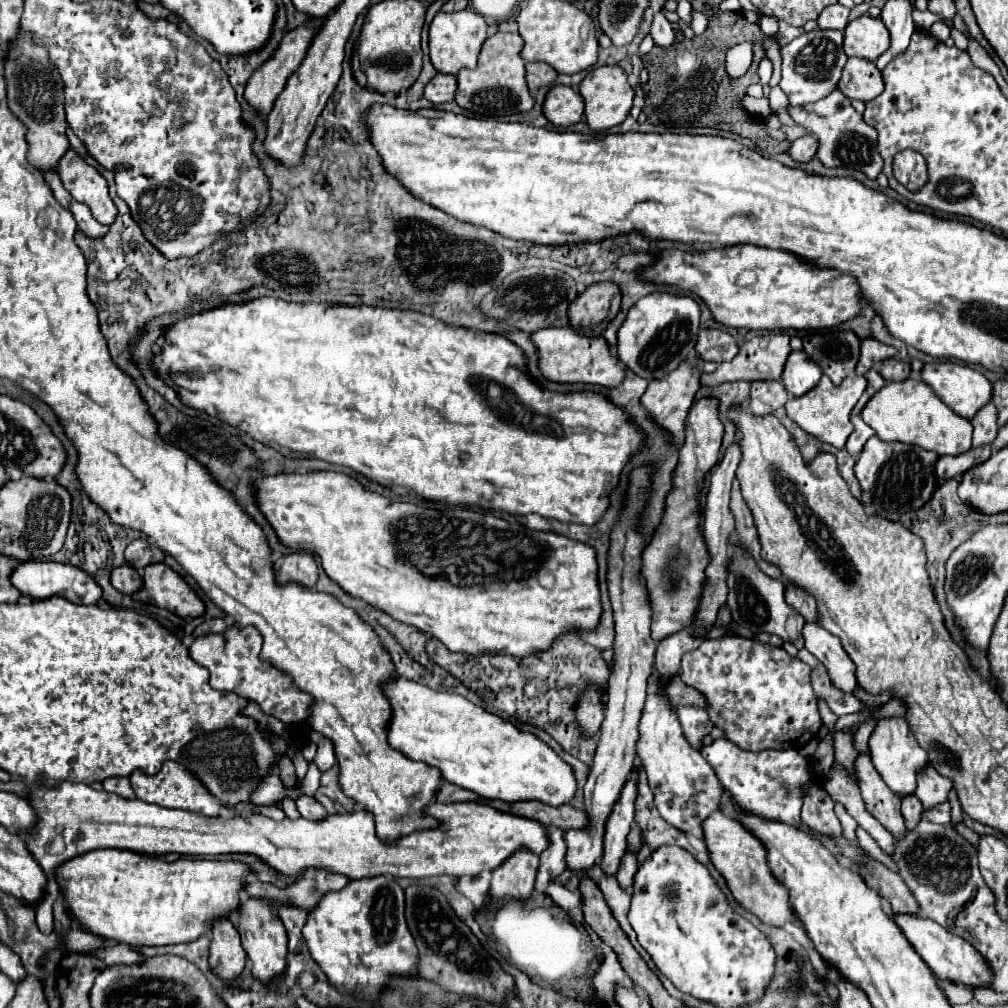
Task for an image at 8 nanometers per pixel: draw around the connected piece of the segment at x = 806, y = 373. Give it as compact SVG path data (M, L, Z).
M792 351L782 373L782 383L788 393L800 397L808 393L820 381L820 377L820 367L804 351Z

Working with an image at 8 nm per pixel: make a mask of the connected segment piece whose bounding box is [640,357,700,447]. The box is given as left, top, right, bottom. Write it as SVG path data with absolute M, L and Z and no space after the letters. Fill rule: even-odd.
M694 357L690 361L684 361L684 365L680 365L680 369L676 369L676 373L670 373L668 377L664 377L664 381L650 381L646 393L640 397L642 407L650 413L650 417L656 421L656 425L672 435L674 447L684 443L686 415L694 403L694 395L698 389L700 389L700 359Z

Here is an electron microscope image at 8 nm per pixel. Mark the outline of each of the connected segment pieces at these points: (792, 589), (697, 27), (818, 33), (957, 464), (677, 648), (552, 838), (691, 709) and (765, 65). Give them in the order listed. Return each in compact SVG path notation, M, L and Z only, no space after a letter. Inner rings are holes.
M788 585L786 587L786 601L788 605L792 605L806 621L814 621L816 623L816 599L804 591L798 585Z
M696 11L696 13L694 13L694 17L692 17L692 31L694 31L696 35L704 33L704 31L706 31L706 27L708 27L708 22L709 19L706 13Z
M812 29L782 47L782 81L780 87L788 95L790 105L806 105L826 97L838 87L840 73L848 61L842 49L842 31Z
M980 447L980 449L970 449L968 453L962 453L962 455L954 455L954 457L940 457L938 463L936 463L936 475L938 479L942 481L948 481L948 479L954 479L954 477L960 477L964 475L968 469L976 467L978 463L986 461L990 457L990 447Z
M688 627L682 633L670 635L658 643L654 667L660 669L660 673L664 673L664 677L668 677L668 673L678 673L682 655L688 653L688 649L696 649L696 645L700 645L700 639L694 639L690 635L690 631L692 631L692 627Z
M546 827L550 845L540 855L540 869L536 875L536 891L546 891L546 885L554 881L566 869L566 841L564 831L556 827Z
M678 705L676 707L678 719L682 723L684 735L688 737L690 745L694 749L702 747L702 739L710 733L710 729L714 727L712 721L708 721L708 713L696 705Z
M764 57L764 59L760 61L758 75L760 75L760 83L762 83L762 85L768 85L768 83L770 83L770 77L772 77L772 61L770 61L768 57Z

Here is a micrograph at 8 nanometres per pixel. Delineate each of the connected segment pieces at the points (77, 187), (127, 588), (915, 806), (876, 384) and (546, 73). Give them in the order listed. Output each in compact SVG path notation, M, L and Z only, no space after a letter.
M68 149L58 163L58 175L70 195L76 201L86 203L96 221L110 225L110 221L116 219L118 211L108 195L106 179L92 165L88 165L74 149Z
M122 565L122 567L116 567L110 575L110 583L124 595L132 595L136 591L142 589L144 581L142 581L142 575L140 571L132 569L130 565Z
M914 793L910 795L904 795L902 797L902 815L906 819L906 827L908 829L914 829L916 823L920 821L920 813L922 813L922 803L920 799L916 799Z
M872 367L870 371L868 371L868 387L866 387L866 391L864 391L864 395L860 397L860 401L854 405L854 409L852 409L852 413L856 413L856 415L860 415L860 411L864 409L864 405L866 405L866 401L878 391L878 389L882 389L884 385L886 385L886 381L884 381L884 377L880 375L880 371L878 371L878 367Z
M526 63L526 81L528 81L530 91L552 85L556 81L556 77L558 77L558 73L546 63Z

